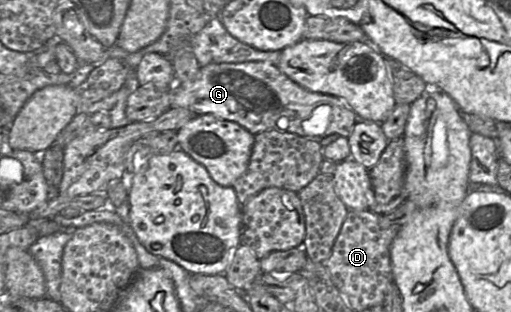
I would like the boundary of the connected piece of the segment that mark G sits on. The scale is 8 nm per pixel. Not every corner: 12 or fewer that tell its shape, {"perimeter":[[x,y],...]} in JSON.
{"perimeter":[[260,61],[211,63],[171,108],[253,135],[348,138],[360,120]]}

